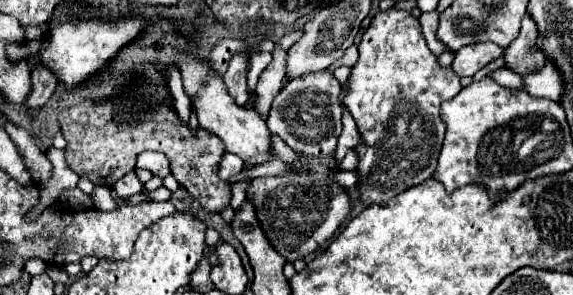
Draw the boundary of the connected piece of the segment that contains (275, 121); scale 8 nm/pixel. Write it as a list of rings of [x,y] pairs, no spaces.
[[[327,70],[291,80],[273,100],[267,118],[269,130],[281,136],[295,152],[303,152],[309,156],[325,156],[327,152],[333,152],[341,134],[341,106],[337,98],[339,92],[339,80]]]

